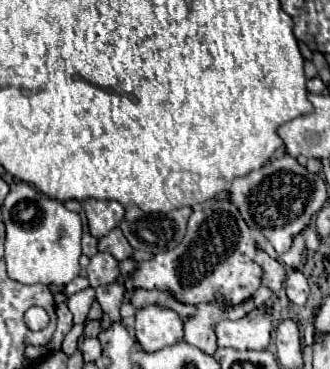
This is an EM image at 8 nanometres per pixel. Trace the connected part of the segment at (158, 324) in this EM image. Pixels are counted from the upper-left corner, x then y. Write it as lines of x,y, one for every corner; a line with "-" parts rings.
157,305
139,309
133,329
137,343
147,353
177,345
183,339
183,321
177,317
177,313
173,313
171,309
161,309

